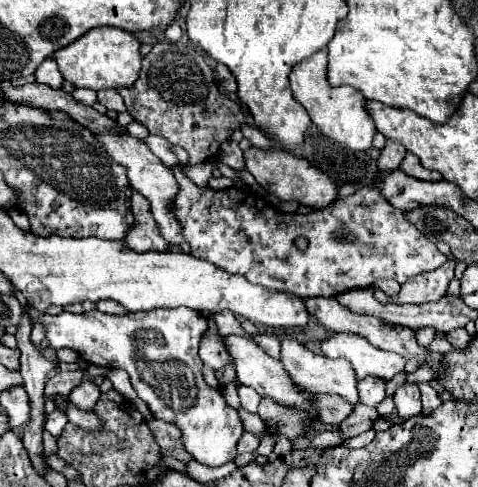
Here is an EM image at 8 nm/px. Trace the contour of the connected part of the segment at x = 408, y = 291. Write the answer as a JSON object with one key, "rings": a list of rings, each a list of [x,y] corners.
{"rings":[[[450,257],[438,269],[412,277],[410,281],[401,285],[400,297],[396,297],[396,299],[386,297],[386,293],[382,293],[380,289],[374,289],[374,295],[380,303],[416,303],[416,305],[420,305],[420,303],[428,303],[428,301],[438,301],[446,293],[448,283],[454,277],[454,267],[456,267],[456,261]]]}

